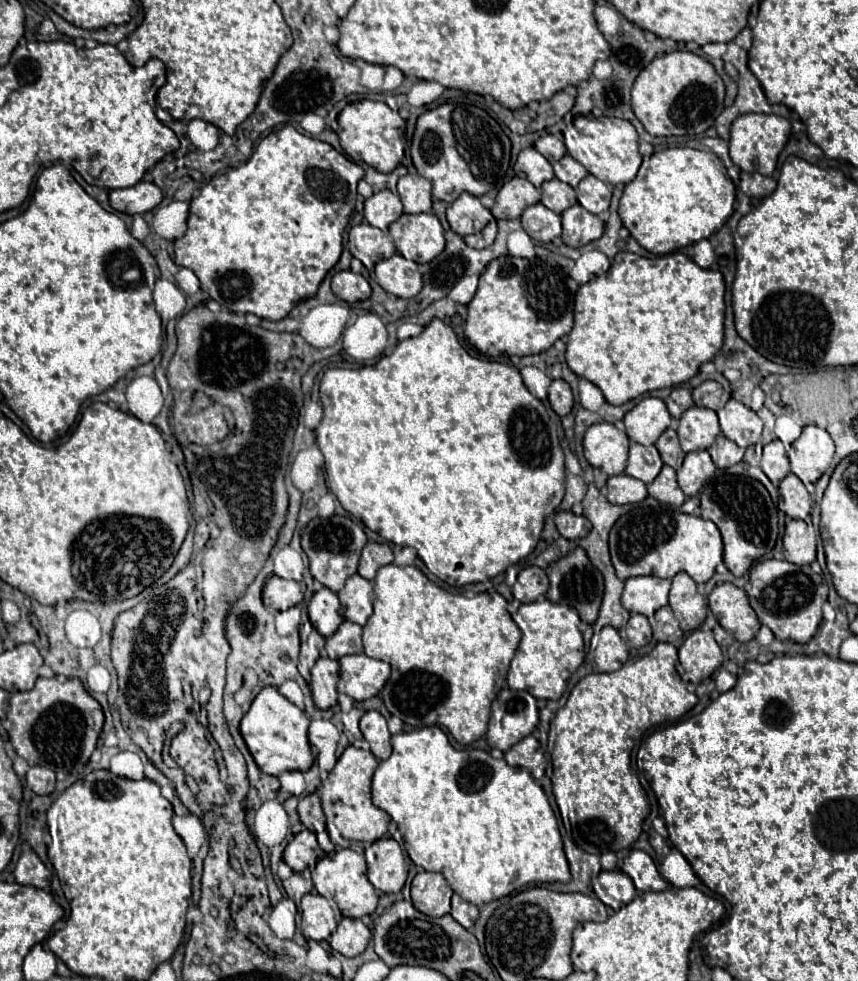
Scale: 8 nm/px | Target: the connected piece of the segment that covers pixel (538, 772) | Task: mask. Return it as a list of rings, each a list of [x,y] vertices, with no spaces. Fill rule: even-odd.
[[[528,735],[526,739],[522,739],[514,747],[510,747],[504,753],[504,759],[512,767],[524,767],[524,769],[528,769],[534,779],[542,779],[545,775],[546,758],[544,751],[542,751],[538,739],[532,737],[532,735]]]

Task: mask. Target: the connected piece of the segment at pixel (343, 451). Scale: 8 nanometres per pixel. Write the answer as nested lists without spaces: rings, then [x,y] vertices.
[[[434,319],[418,337],[404,339],[396,345],[392,355],[382,357],[372,367],[360,369],[328,369],[320,383],[320,401],[324,407],[322,423],[318,425],[318,447],[326,459],[326,485],[338,497],[342,507],[360,519],[368,529],[382,535],[400,547],[414,547],[426,567],[450,587],[462,587],[468,583],[482,583],[504,573],[510,565],[528,557],[540,539],[544,519],[554,513],[564,497],[564,453],[556,437],[556,425],[550,421],[546,407],[536,399],[526,385],[518,369],[510,363],[470,357],[458,343],[458,337],[450,325]]]

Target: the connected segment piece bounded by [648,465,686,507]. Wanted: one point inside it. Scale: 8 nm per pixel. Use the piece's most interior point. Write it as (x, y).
(664, 488)

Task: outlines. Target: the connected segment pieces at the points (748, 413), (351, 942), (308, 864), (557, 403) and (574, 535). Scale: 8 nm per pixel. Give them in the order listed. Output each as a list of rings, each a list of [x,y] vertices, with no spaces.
[[[730,399],[720,411],[720,429],[722,433],[734,441],[738,447],[746,449],[760,441],[763,431],[763,422],[750,407],[742,405],[736,399]]]
[[[344,917],[338,923],[338,929],[332,933],[330,945],[332,945],[332,949],[342,953],[344,957],[354,957],[366,949],[370,935],[372,935],[370,929],[360,919]]]
[[[302,829],[284,849],[284,861],[290,865],[292,871],[312,869],[316,861],[322,857],[322,849],[316,841],[316,835],[308,829]]]
[[[556,379],[556,381],[552,381],[548,399],[550,399],[552,409],[554,409],[560,417],[564,417],[564,415],[568,415],[568,413],[572,411],[574,397],[572,397],[572,389],[570,389],[570,385],[568,385],[564,379]]]
[[[558,511],[554,517],[554,523],[556,523],[560,535],[566,539],[572,539],[572,541],[582,539],[590,531],[590,521],[584,515],[580,515],[580,517],[574,515],[572,511]]]

